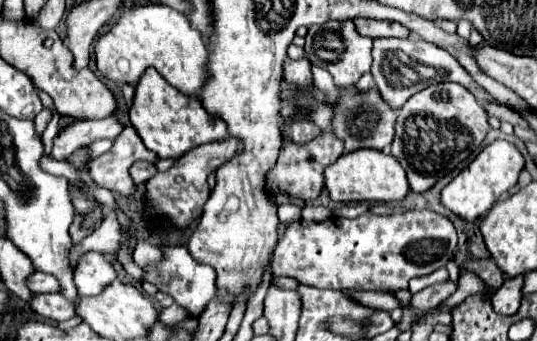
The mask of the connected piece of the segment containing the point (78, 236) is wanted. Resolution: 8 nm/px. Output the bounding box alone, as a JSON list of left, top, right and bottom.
[69,214,93,243]

